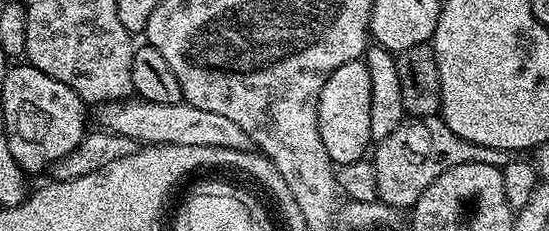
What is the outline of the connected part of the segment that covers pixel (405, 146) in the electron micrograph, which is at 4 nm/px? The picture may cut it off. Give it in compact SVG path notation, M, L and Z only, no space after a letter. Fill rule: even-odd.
M438 115L407 118L401 126L397 126L397 130L393 130L393 134L389 134L389 138L374 145L377 197L390 208L410 210L415 207L417 198L421 198L421 194L425 194L425 190L429 190L429 186L445 174L445 170L453 170L453 166L480 164L502 170L512 160L512 153L503 148L481 146L461 138L461 134L453 134Z

